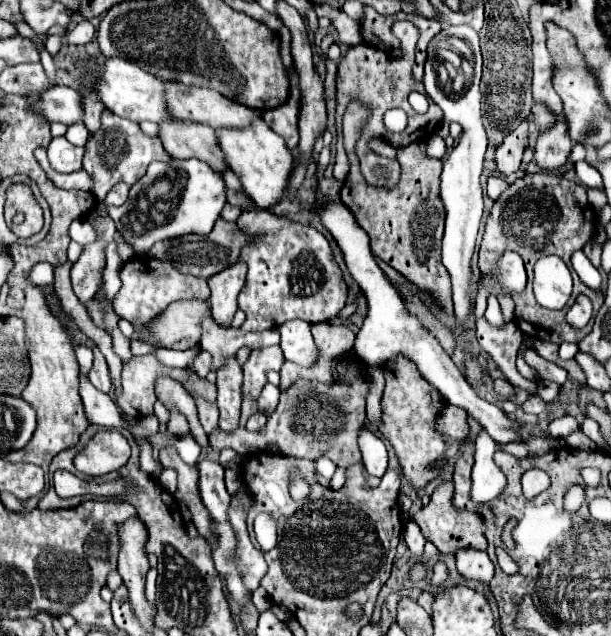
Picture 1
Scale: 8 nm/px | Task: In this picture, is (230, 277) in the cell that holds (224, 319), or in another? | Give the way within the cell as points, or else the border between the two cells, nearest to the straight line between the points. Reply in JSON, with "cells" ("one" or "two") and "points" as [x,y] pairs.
{"cells":"one","points":[[231,298]]}

